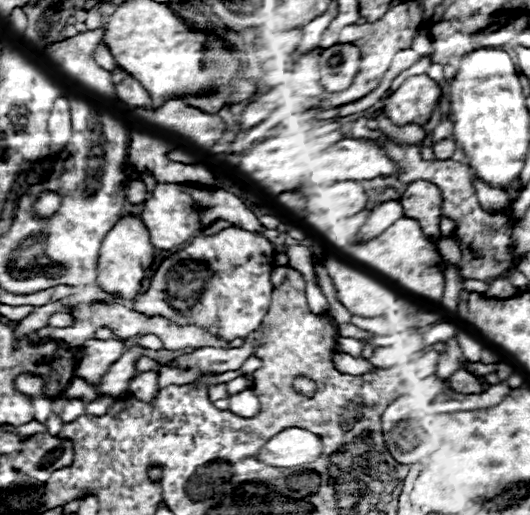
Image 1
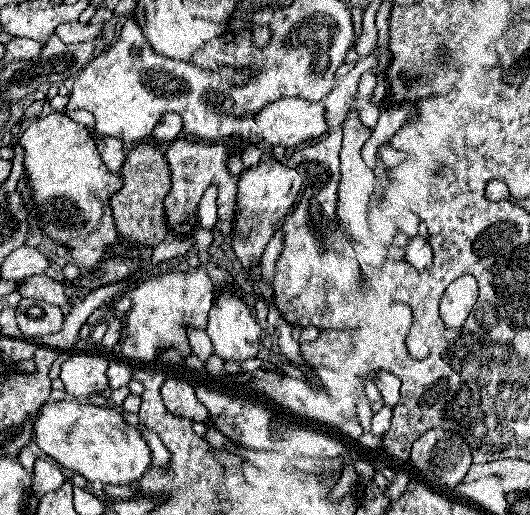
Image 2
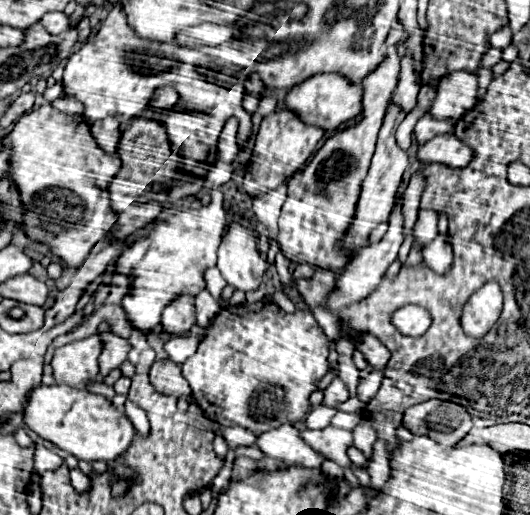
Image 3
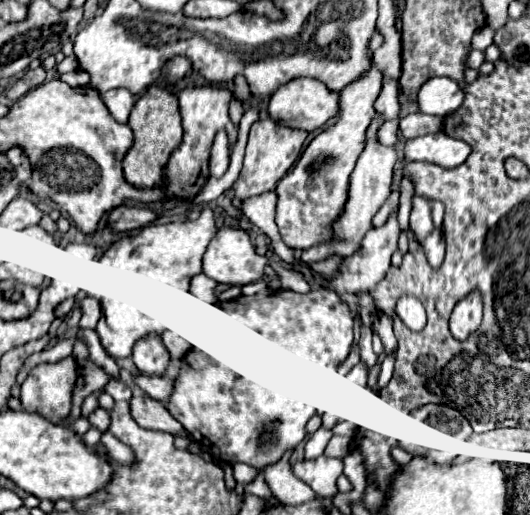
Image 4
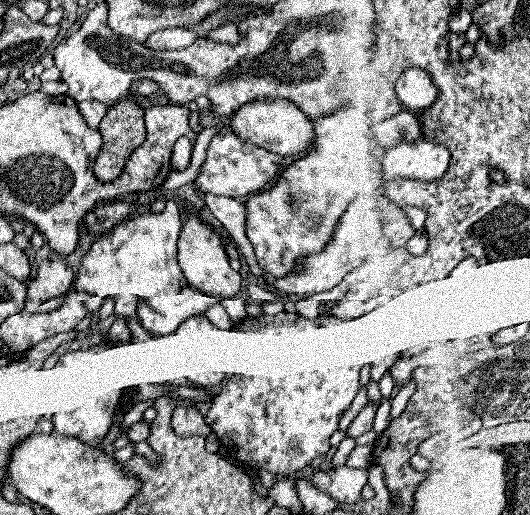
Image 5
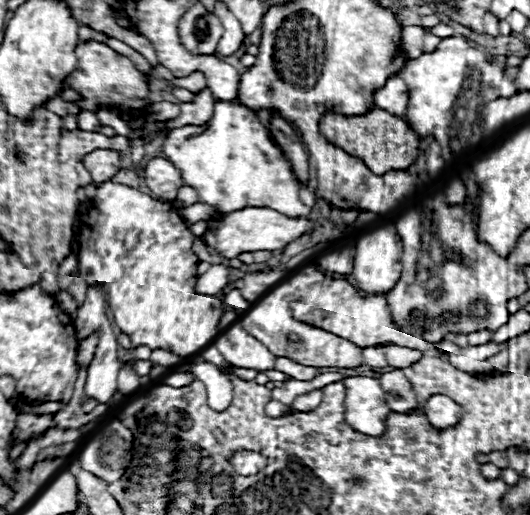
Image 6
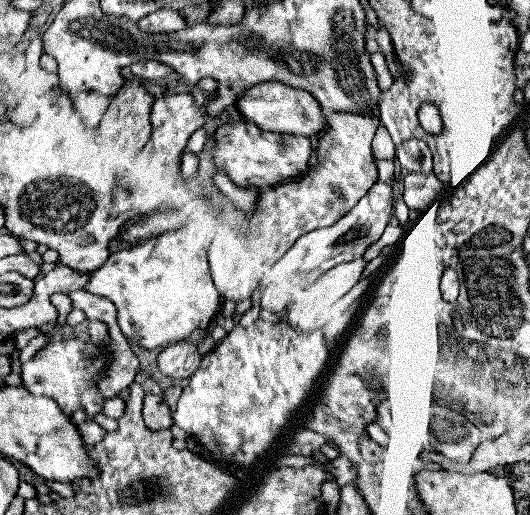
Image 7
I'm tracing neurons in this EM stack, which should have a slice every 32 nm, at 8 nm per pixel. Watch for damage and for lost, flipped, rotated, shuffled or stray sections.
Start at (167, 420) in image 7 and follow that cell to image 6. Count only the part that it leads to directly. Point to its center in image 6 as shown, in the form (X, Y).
(101, 165)

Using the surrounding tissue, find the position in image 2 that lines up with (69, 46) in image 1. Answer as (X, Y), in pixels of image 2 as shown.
(84, 86)

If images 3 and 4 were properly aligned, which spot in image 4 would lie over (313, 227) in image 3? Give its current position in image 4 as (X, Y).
(313, 216)

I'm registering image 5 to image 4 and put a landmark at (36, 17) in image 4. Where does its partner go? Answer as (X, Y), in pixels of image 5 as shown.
(18, 31)

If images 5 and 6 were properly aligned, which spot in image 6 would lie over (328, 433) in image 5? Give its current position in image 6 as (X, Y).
(147, 341)

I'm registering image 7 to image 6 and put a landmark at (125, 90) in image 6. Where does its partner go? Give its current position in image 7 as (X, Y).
(74, 363)

